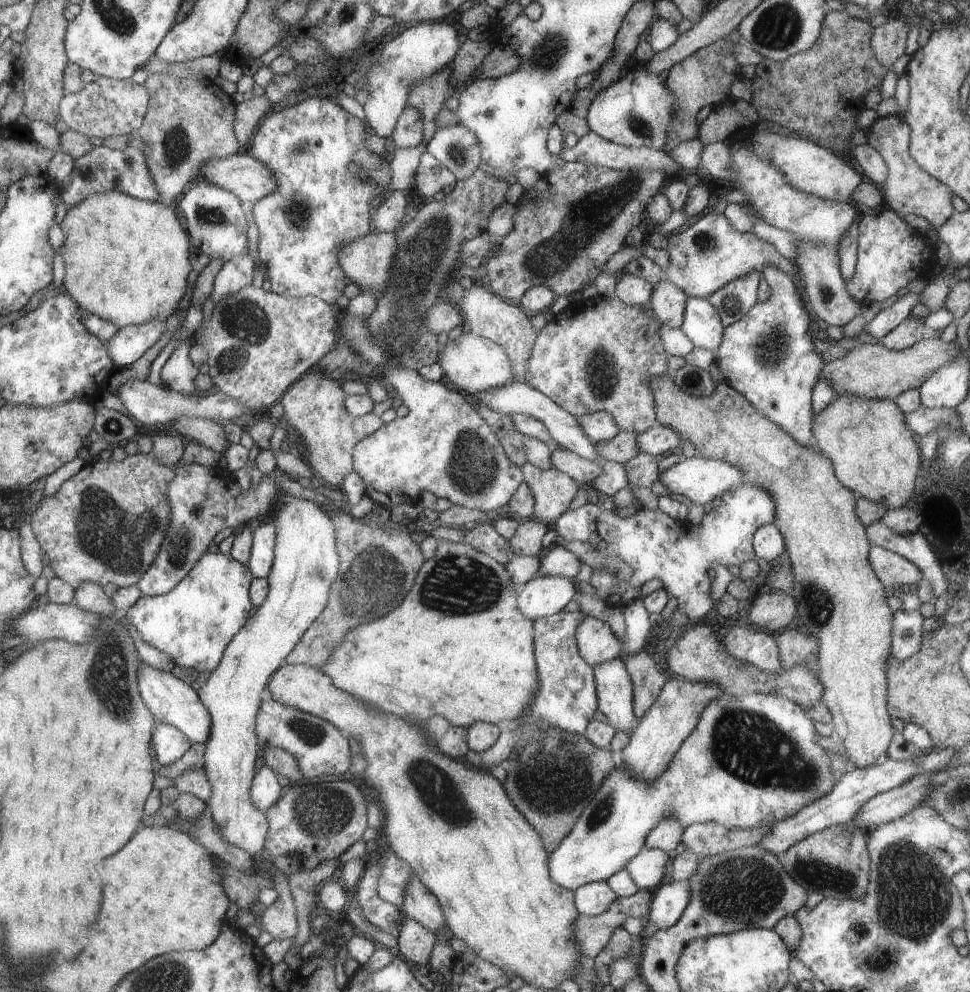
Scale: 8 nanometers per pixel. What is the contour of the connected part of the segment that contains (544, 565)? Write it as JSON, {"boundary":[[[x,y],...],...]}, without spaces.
{"boundary":[[[563,546],[555,547],[541,559],[539,576],[550,575],[572,580],[583,567],[582,560]]]}

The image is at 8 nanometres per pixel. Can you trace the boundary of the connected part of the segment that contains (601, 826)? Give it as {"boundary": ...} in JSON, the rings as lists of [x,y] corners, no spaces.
{"boundary":[[[726,693],[720,695],[705,708],[696,730],[681,744],[666,772],[653,783],[645,783],[642,779],[637,779],[635,776],[630,775],[627,768],[623,767],[622,760],[616,757],[617,763],[607,774],[602,783],[602,788],[598,789],[600,790],[598,796],[592,797],[588,806],[584,807],[582,814],[578,817],[570,834],[562,840],[555,851],[549,853],[549,872],[552,874],[552,879],[571,891],[575,891],[578,887],[594,881],[607,881],[612,875],[616,875],[618,871],[624,869],[629,860],[633,859],[644,848],[645,840],[648,838],[650,831],[653,831],[662,819],[676,819],[684,829],[696,823],[709,822],[724,825],[729,829],[756,829],[766,825],[772,826],[778,821],[783,821],[792,815],[796,815],[798,811],[811,805],[815,800],[826,796],[836,784],[831,756],[828,756],[828,751],[824,750],[823,747],[820,748],[818,738],[819,735],[816,732],[816,728],[814,728],[814,722],[806,716],[806,712],[802,710],[801,705],[796,704],[789,697],[779,695],[778,693],[750,693],[741,698]]]}

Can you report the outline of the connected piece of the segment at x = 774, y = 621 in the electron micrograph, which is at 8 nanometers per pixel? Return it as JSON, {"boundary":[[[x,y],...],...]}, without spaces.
{"boundary":[[[781,591],[765,593],[752,602],[747,612],[747,622],[764,632],[777,635],[792,622],[796,612],[792,595]]]}

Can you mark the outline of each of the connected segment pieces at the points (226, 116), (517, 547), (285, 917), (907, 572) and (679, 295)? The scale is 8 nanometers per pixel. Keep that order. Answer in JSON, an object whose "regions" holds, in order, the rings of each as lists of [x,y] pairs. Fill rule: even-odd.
{"regions":[[[[165,72],[149,74],[143,85],[149,92],[147,113],[142,124],[137,128],[136,134],[147,144],[142,151],[145,154],[148,170],[158,189],[158,203],[173,206],[174,201],[188,188],[202,167],[210,159],[237,155],[240,144],[234,134],[234,102],[226,96],[212,79],[200,77],[178,78]]],[[[529,519],[519,524],[515,535],[509,540],[516,556],[540,556],[542,552],[542,538],[550,530],[546,523],[538,519]]],[[[278,870],[274,876],[274,888],[278,891],[279,897],[274,904],[271,904],[259,918],[258,925],[261,929],[268,931],[278,941],[294,940],[298,932],[298,918],[296,907],[291,895],[289,884],[286,882],[284,871]]],[[[876,545],[869,552],[869,563],[891,594],[898,589],[912,590],[923,577],[913,562]]],[[[664,279],[654,285],[648,306],[663,325],[680,329],[688,299],[687,294],[679,286]]]]}

